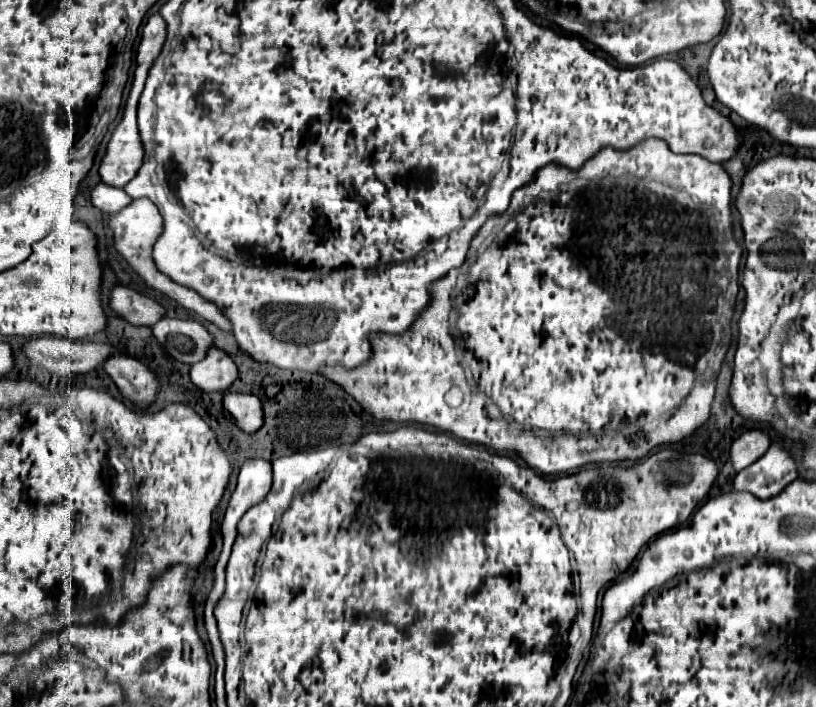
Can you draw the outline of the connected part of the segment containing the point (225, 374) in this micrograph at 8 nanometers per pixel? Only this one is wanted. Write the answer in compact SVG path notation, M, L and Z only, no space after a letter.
M211 348L205 360L191 366L191 380L203 392L225 392L237 376L237 364L219 348Z

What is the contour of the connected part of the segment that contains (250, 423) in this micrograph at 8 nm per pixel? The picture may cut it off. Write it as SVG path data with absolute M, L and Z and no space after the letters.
M225 392L223 406L225 406L225 412L235 420L237 428L243 430L245 434L255 434L261 428L263 410L257 396Z

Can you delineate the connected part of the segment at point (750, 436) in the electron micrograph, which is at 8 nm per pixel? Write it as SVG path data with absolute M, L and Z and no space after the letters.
M749 430L741 434L733 446L731 446L731 462L735 470L743 470L751 466L759 456L765 454L765 450L771 446L771 438L763 430Z

